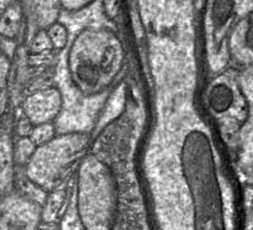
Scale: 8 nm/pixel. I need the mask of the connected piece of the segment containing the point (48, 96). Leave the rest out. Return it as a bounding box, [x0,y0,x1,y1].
[20,86,61,126]

